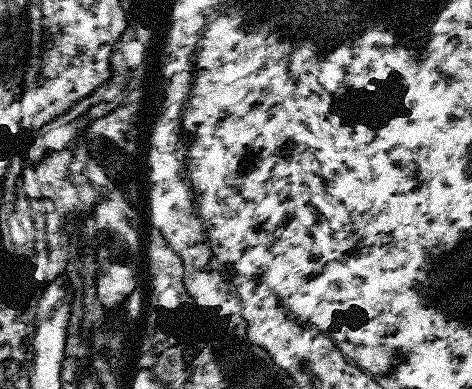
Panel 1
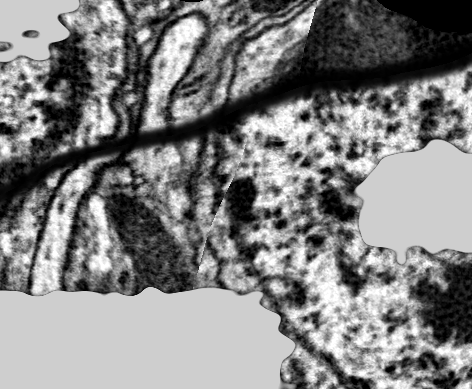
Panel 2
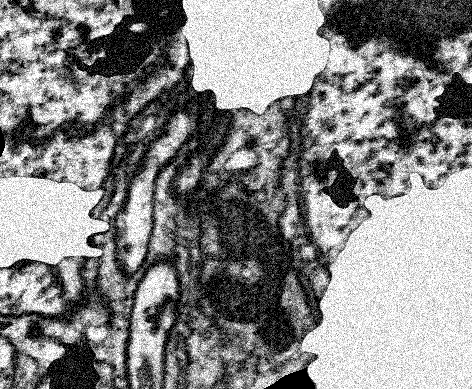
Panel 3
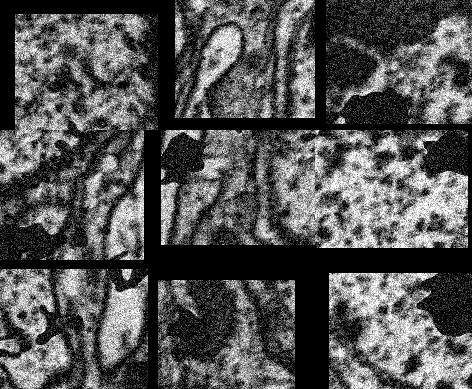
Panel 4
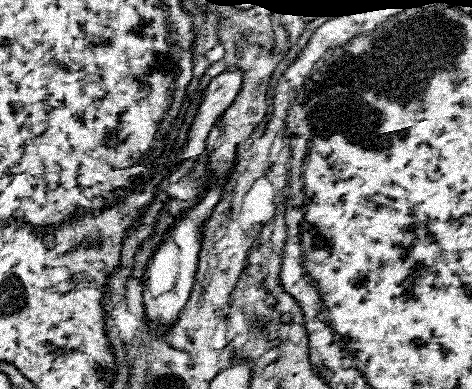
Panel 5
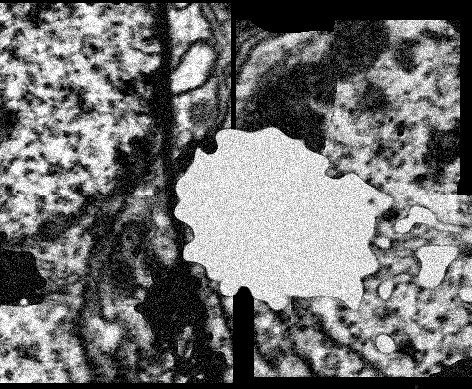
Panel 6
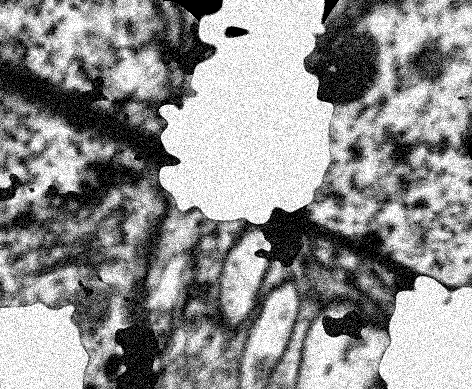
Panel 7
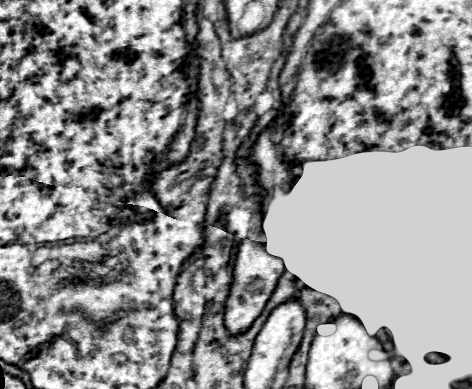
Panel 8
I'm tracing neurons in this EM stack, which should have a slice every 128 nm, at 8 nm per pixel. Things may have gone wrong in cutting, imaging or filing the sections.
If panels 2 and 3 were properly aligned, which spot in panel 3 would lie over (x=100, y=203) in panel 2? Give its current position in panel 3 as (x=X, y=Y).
(x=175, y=175)

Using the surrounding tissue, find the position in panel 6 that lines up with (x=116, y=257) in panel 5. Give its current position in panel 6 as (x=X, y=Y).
(x=67, y=260)

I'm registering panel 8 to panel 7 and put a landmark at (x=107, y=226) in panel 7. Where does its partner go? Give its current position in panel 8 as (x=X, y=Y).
(x=120, y=242)

